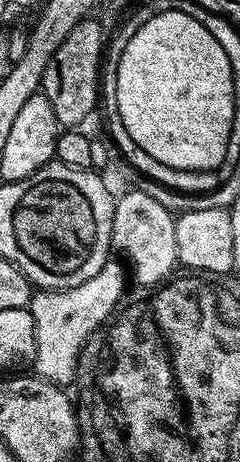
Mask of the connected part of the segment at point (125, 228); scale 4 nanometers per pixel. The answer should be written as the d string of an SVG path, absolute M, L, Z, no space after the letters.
M144 188L115 199L112 207L112 244L128 257L127 265L131 277L132 274L136 277L136 286L158 286L175 271L172 269L177 269L176 218Z

